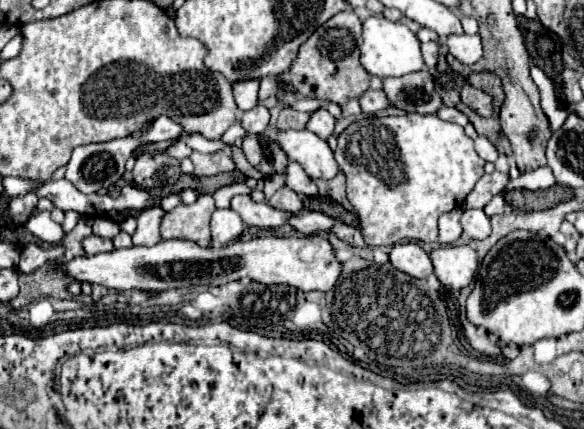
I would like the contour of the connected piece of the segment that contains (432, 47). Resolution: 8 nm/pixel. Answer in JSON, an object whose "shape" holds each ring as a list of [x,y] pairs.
{"shape":[[[436,42],[422,44],[422,54],[424,54],[424,62],[428,68],[434,68],[438,64],[438,44]]]}

